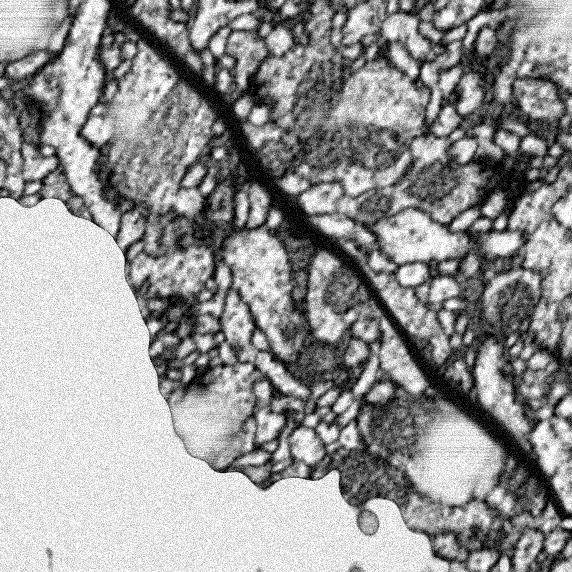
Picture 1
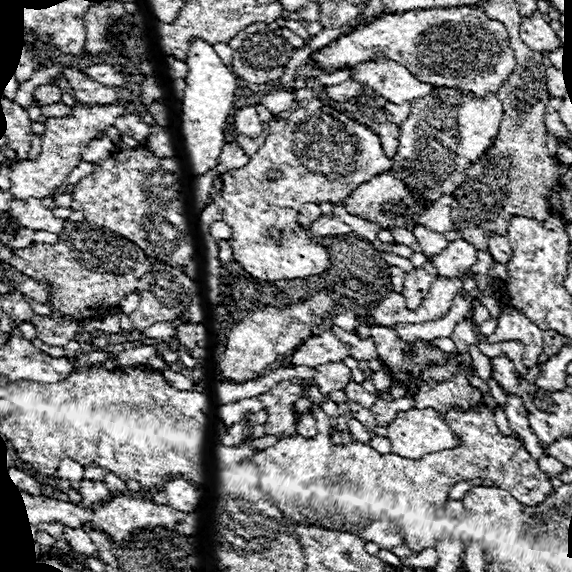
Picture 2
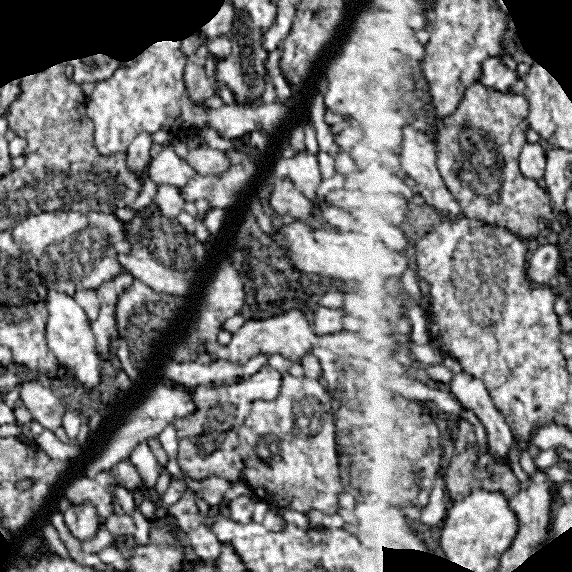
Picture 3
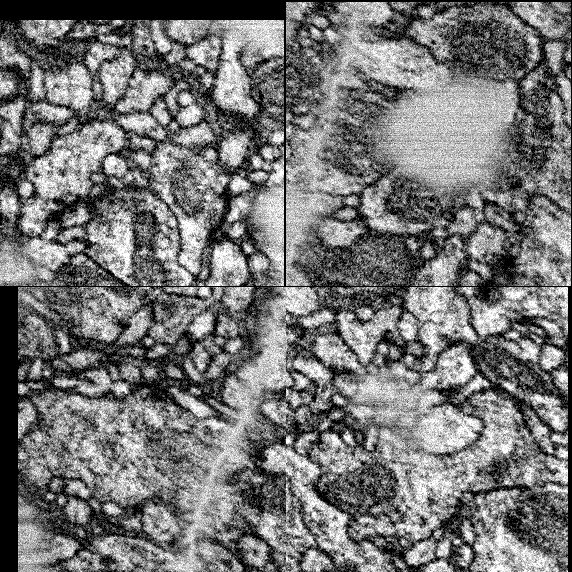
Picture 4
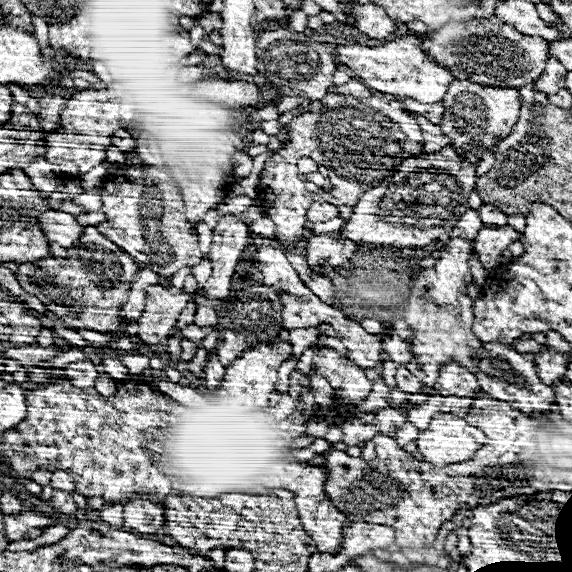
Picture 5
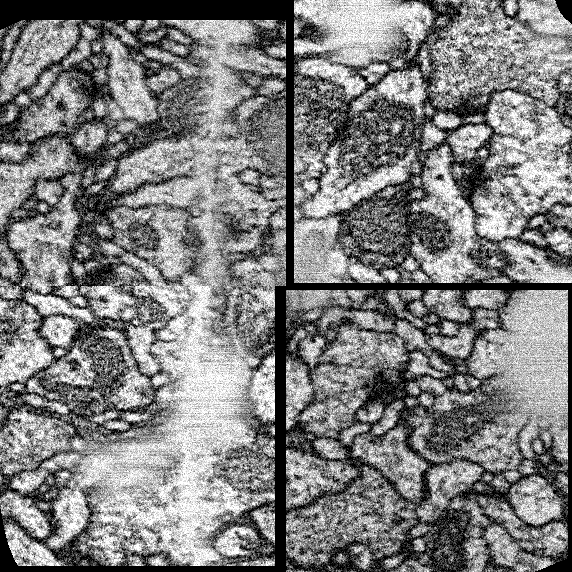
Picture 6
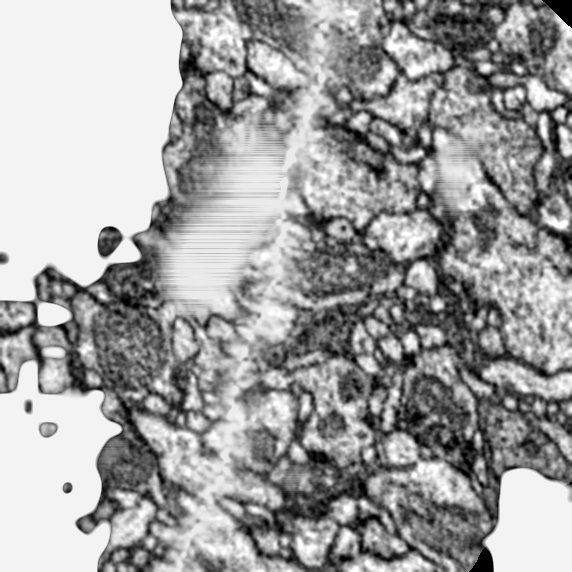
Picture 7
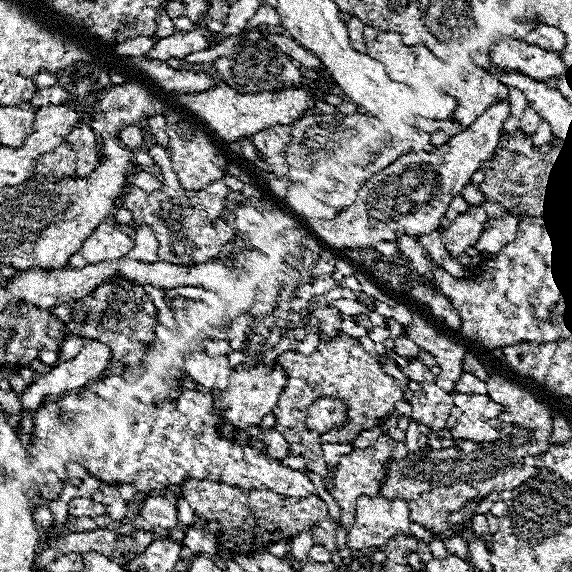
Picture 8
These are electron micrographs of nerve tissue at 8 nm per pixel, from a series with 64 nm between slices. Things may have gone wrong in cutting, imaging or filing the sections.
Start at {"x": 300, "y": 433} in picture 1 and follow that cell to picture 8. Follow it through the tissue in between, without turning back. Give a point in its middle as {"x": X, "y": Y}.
{"x": 496, "y": 234}

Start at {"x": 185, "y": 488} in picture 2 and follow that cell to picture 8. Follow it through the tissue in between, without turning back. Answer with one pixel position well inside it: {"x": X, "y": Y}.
{"x": 160, "y": 511}

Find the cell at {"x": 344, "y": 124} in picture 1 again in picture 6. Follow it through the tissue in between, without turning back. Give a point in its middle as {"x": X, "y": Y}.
{"x": 119, "y": 287}

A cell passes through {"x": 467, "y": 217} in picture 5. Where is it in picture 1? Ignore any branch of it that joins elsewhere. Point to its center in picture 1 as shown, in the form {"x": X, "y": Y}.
{"x": 327, "y": 434}

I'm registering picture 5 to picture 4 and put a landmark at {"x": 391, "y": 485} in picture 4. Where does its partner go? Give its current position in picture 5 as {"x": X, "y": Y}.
{"x": 393, "y": 493}

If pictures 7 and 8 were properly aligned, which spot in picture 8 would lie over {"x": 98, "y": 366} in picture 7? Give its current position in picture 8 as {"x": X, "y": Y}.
{"x": 344, "y": 119}

